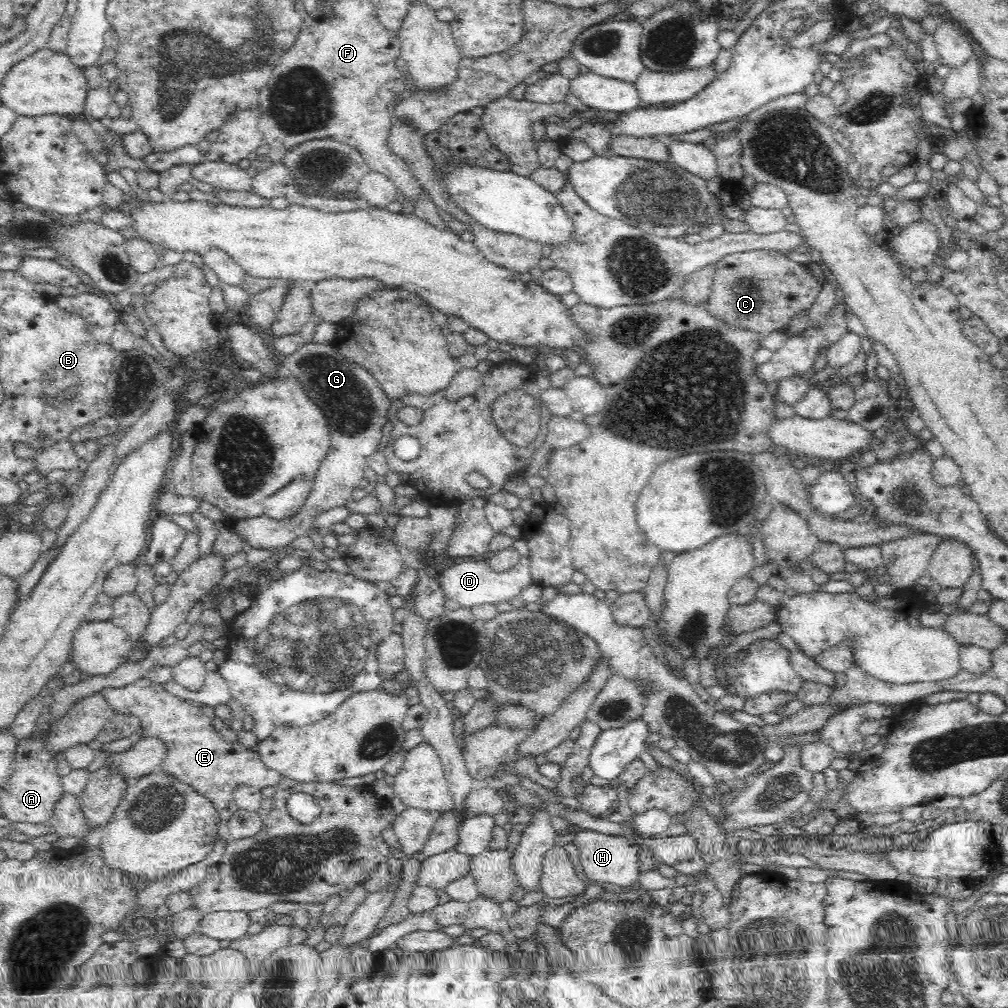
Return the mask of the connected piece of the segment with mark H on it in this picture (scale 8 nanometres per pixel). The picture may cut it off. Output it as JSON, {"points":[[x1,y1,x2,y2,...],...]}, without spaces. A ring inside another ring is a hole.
{"points":[[583,830,575,834,572,842,580,853,580,866,588,879,596,883,610,883,619,887,632,888,639,881,639,852,642,846,628,836,612,836]]}

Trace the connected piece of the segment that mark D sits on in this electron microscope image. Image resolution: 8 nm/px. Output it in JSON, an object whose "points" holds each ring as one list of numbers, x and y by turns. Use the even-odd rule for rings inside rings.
{"points":[[524,557,516,563,516,566,496,572,492,570,487,561,464,561,458,560,445,568,438,568,435,573,437,580,447,598,456,600,464,608,480,604,496,605,501,602,509,602,515,596,520,596,521,592,533,584,531,577,531,560]]}

